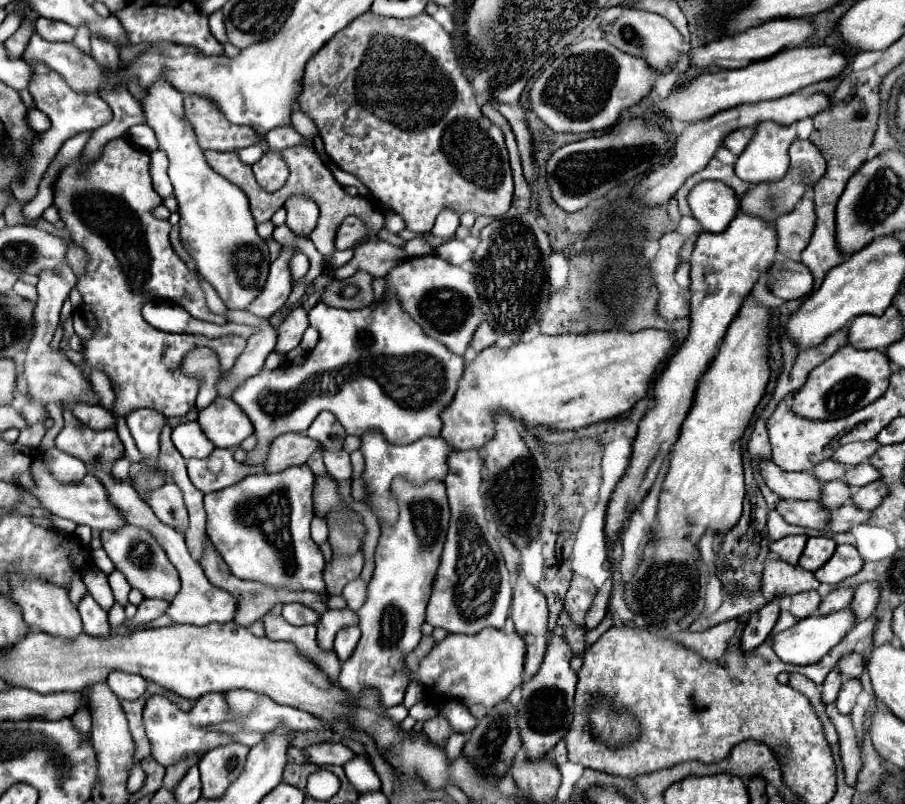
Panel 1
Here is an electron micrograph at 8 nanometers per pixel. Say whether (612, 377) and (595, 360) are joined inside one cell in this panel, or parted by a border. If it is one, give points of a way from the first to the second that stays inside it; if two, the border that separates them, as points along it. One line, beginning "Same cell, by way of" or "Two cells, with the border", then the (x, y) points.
Same cell, by way of (601, 371)

